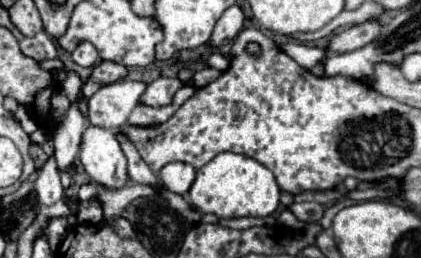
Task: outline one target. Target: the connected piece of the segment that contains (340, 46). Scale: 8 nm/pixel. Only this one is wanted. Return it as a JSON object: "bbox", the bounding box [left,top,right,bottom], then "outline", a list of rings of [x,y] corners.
{"bbox":[328,20,382,54],"outline":[[[368,20],[362,22],[358,26],[352,26],[340,34],[336,34],[330,44],[328,44],[328,52],[336,52],[336,54],[344,54],[344,52],[352,52],[358,50],[366,44],[370,44],[372,40],[378,38],[382,30],[382,24],[378,20]]]}

